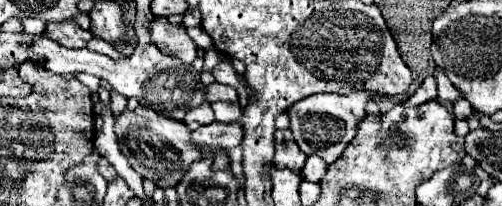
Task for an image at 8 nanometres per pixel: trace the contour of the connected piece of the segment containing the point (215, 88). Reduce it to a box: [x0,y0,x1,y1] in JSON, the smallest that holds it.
[207,83,239,103]

